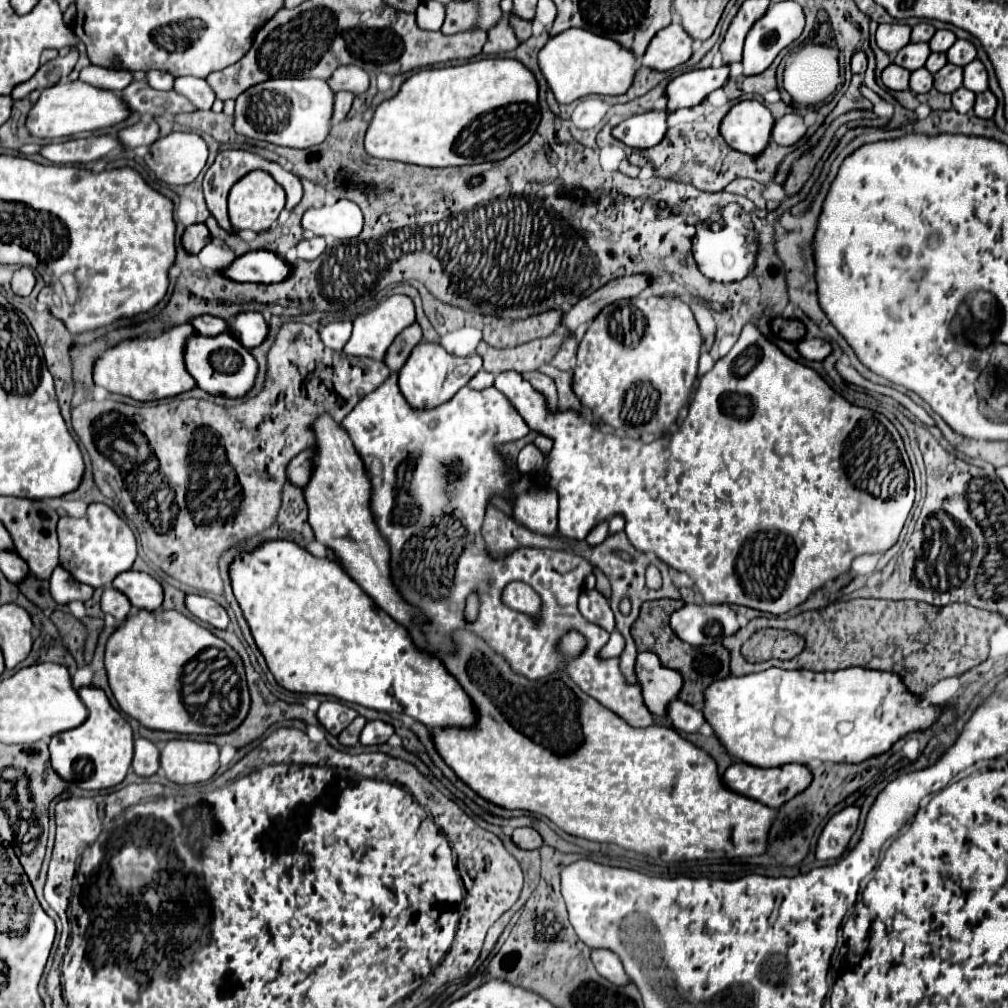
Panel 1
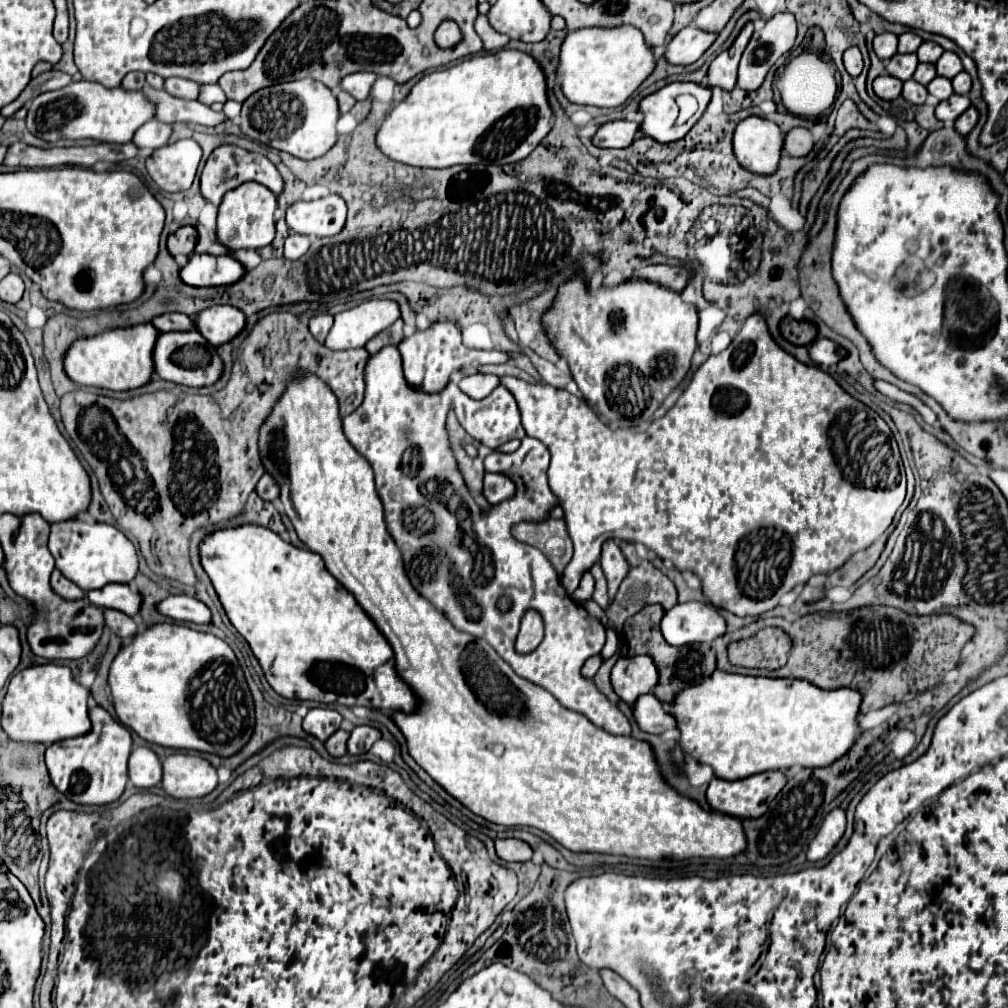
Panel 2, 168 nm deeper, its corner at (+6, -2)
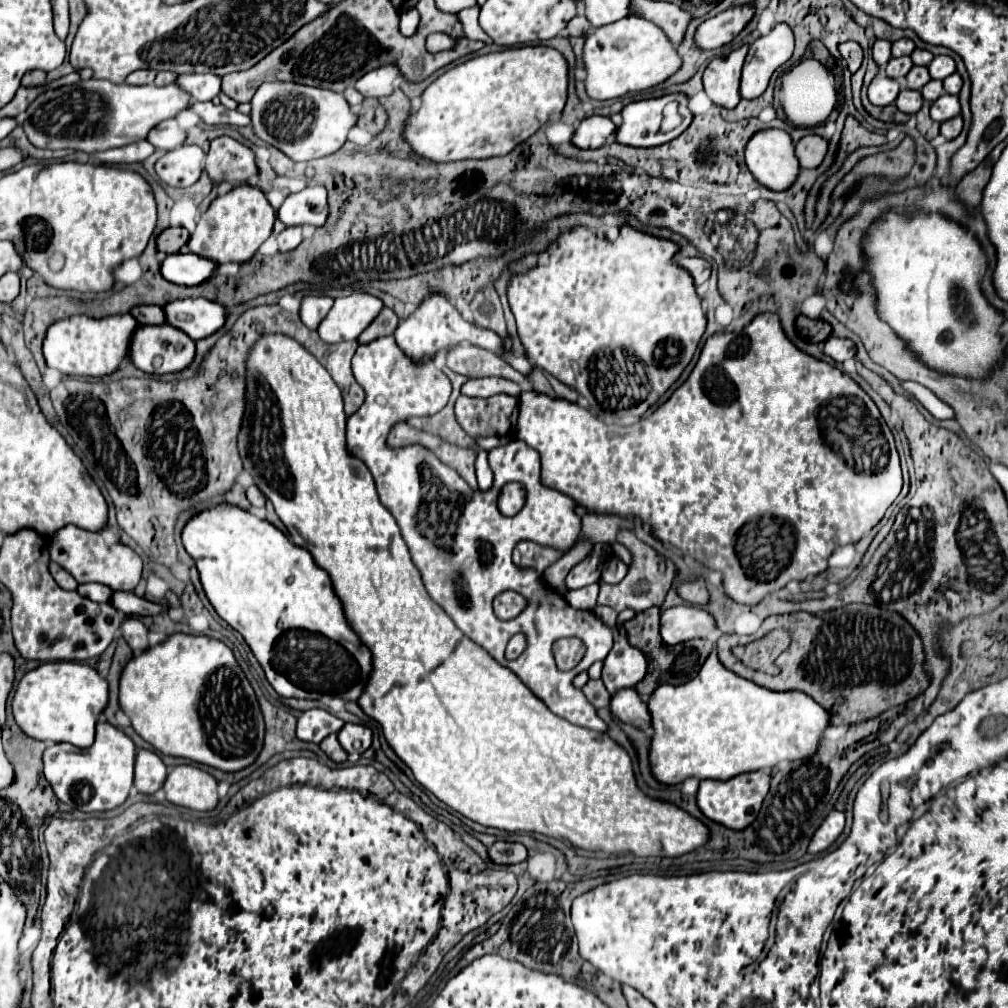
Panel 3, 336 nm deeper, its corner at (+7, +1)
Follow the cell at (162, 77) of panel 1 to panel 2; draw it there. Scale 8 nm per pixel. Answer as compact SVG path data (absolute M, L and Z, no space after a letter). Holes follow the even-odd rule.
M168 77L166 83L164 83L164 89L174 95L174 97L180 97L180 99L198 99L200 95L200 83L196 81L188 81L188 79L180 79L180 77Z

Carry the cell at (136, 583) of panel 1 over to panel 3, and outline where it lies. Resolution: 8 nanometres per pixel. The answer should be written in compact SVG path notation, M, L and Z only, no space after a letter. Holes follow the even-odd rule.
M81 584L77 590L81 596L87 596L99 604L109 604L113 598L113 590L105 584Z

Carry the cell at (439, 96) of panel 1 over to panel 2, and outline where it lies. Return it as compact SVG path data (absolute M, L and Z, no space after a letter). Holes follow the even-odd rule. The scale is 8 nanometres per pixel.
M518 49L474 55L454 67L424 75L410 95L386 115L376 143L390 159L412 167L452 167L458 163L516 163L522 161L552 129L552 109L546 95L546 75L540 63Z

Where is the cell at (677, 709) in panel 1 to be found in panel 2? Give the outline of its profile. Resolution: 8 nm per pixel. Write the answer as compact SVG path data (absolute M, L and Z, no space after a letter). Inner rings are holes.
M652 693L640 695L640 699L636 699L636 705L632 705L632 713L638 727L646 733L658 735L676 727L674 717L662 707L662 703Z

